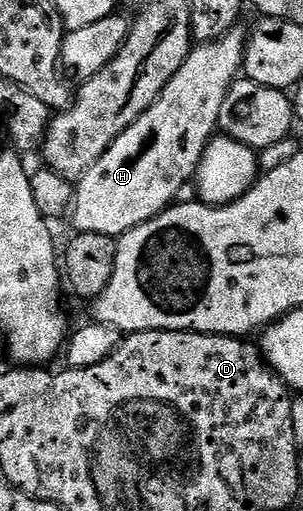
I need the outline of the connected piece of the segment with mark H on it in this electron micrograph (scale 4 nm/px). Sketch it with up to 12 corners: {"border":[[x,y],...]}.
{"border":[[235,26],[191,47],[77,180],[77,231],[117,238],[195,179],[242,72]]}

